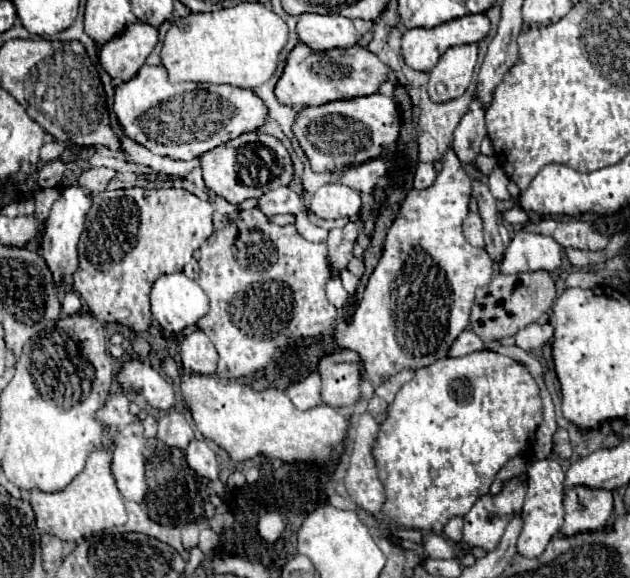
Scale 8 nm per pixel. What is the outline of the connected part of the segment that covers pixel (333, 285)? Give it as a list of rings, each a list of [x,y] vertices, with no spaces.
[[[332,271],[332,277],[330,277],[330,281],[328,281],[326,287],[328,287],[326,293],[328,293],[330,303],[332,303],[336,309],[342,309],[344,303],[348,301],[348,293],[346,293],[346,289],[342,287],[342,281],[340,281],[340,277],[338,277],[338,271]]]

